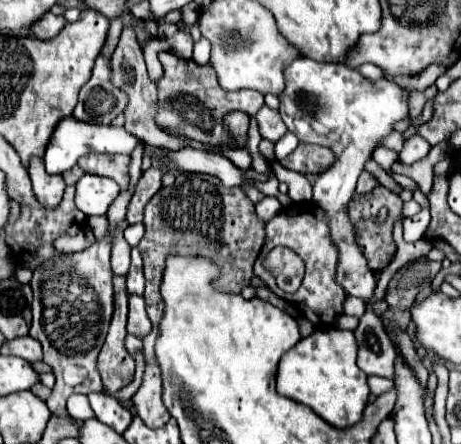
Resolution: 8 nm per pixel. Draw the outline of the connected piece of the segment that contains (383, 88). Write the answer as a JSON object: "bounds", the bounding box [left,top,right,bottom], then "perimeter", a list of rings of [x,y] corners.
{"bounds":[278,58,413,300],"perimeter":[[[311,58],[295,60],[285,70],[285,78],[287,88],[278,98],[279,113],[287,130],[293,132],[301,142],[329,148],[335,156],[329,170],[319,174],[317,182],[313,184],[313,202],[317,202],[331,220],[331,236],[339,248],[337,280],[347,294],[369,300],[375,290],[375,276],[367,268],[367,262],[355,244],[355,232],[345,210],[355,194],[355,182],[373,150],[395,130],[397,122],[409,118],[409,98],[413,90],[387,78],[365,78],[345,64],[321,64]]]}

